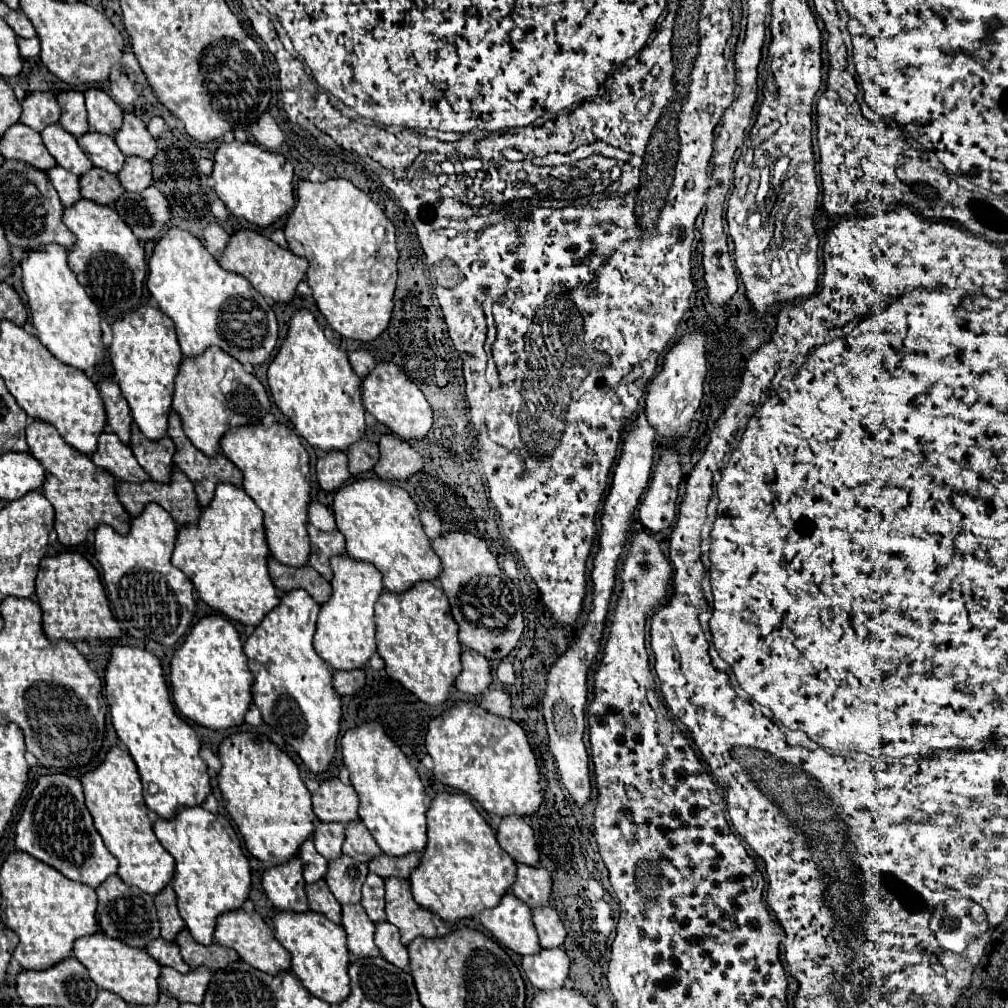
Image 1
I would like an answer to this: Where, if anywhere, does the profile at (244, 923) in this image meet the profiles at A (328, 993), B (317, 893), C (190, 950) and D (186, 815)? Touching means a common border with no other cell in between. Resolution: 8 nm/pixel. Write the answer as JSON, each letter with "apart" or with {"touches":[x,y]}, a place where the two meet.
{"A":{"touches":[283,948]},"B":"apart","C":{"touches":[228,947]},"D":{"touches":[218,916]}}

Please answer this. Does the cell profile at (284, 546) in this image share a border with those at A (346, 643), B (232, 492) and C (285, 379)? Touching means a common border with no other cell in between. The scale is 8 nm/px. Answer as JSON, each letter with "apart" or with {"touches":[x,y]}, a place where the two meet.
{"A":"apart","B":{"touches":[262,516]},"C":{"touches":[296,432]}}

